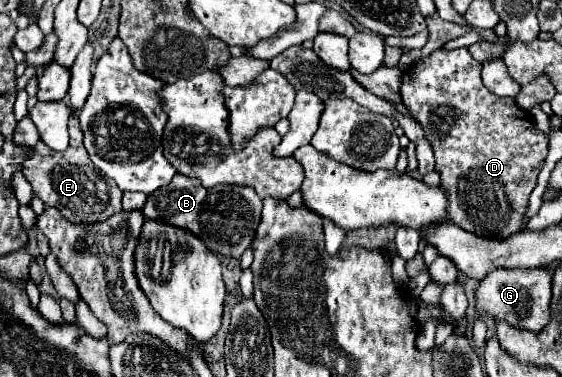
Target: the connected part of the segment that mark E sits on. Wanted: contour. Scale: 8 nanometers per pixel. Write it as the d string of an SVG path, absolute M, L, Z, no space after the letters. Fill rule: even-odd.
M75 116L69 118L69 134L71 142L69 148L63 152L55 152L43 142L35 144L31 158L27 160L27 170L23 170L23 174L33 186L35 196L41 198L45 206L55 206L67 220L77 224L103 222L105 218L121 210L123 192L119 190L119 186L115 186L115 182L111 182L111 178L101 174L89 160L89 154L83 146L83 132Z

